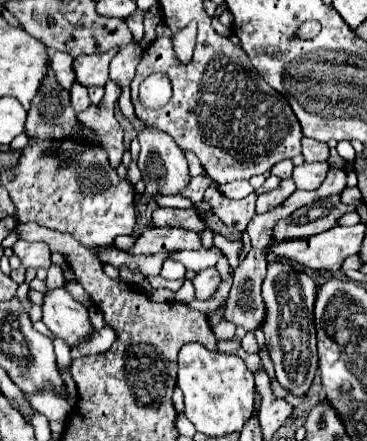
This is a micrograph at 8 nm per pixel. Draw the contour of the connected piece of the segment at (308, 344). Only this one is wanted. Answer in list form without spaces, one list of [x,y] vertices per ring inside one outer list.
[[[276,260],[268,264],[268,274],[262,284],[262,298],[266,304],[262,332],[266,334],[266,346],[274,360],[276,378],[294,396],[302,396],[308,392],[318,366],[316,330],[314,330],[314,316],[312,316],[316,284],[306,272],[292,268],[290,262]]]

